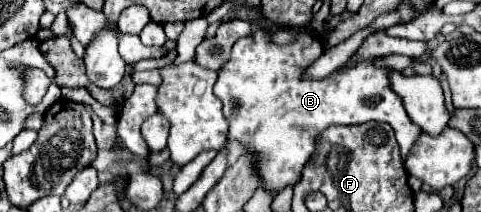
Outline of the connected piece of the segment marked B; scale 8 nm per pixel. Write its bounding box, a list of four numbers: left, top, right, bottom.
[214,16,420,196]

